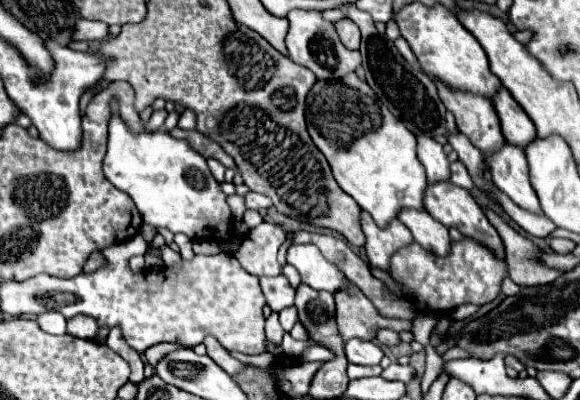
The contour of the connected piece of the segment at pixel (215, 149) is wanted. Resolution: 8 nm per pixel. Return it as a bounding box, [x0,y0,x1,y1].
[169,127,237,169]

